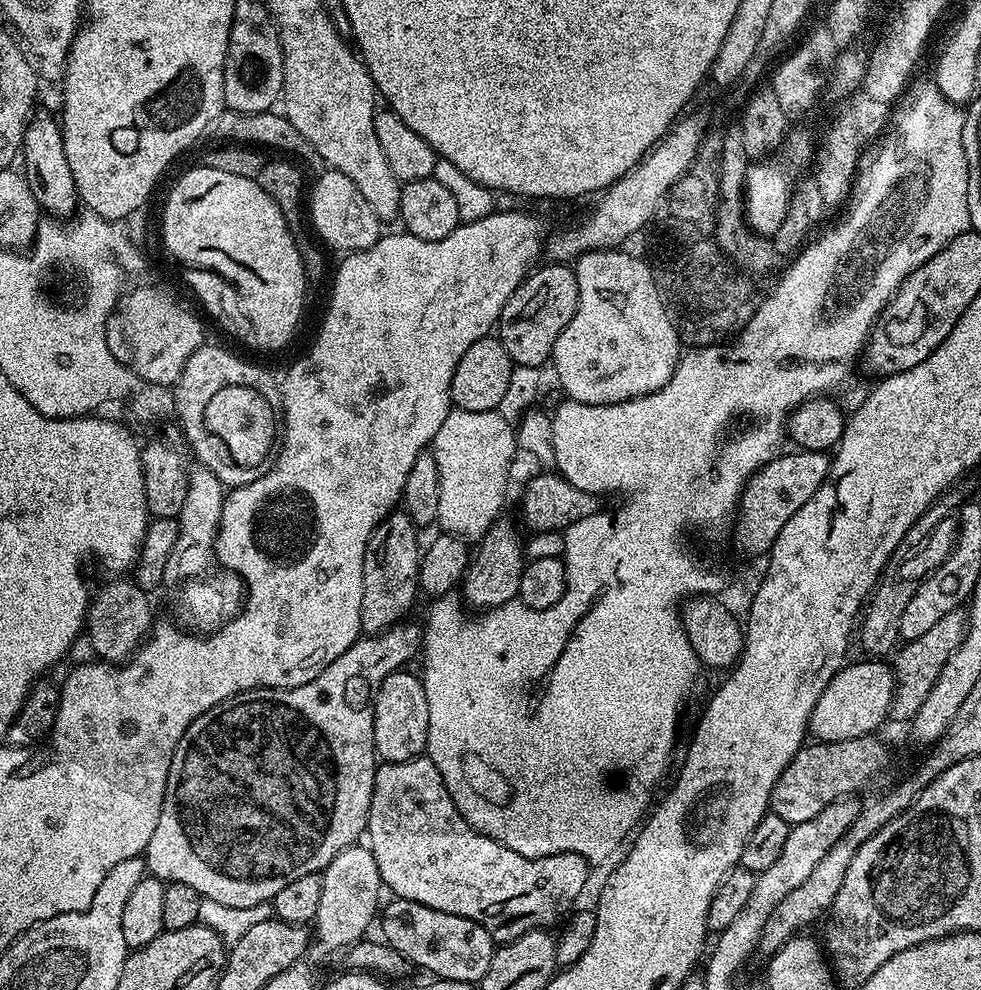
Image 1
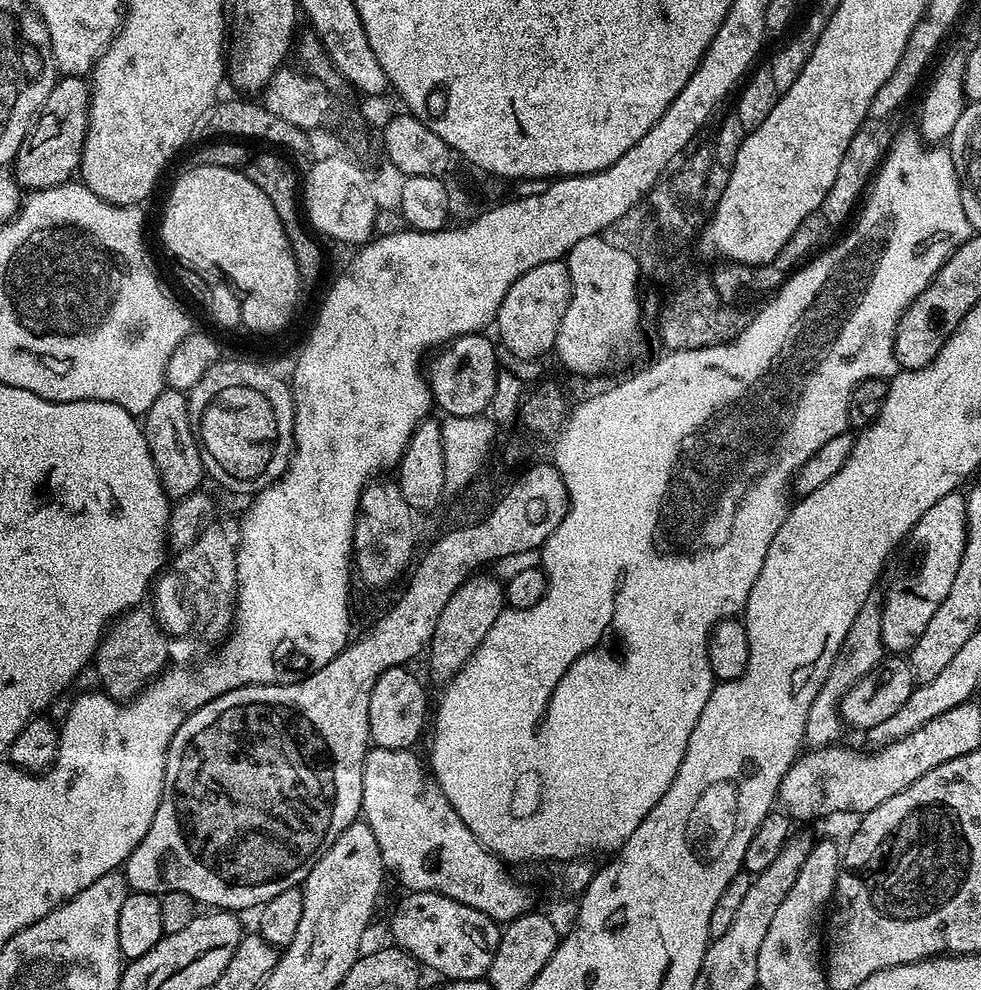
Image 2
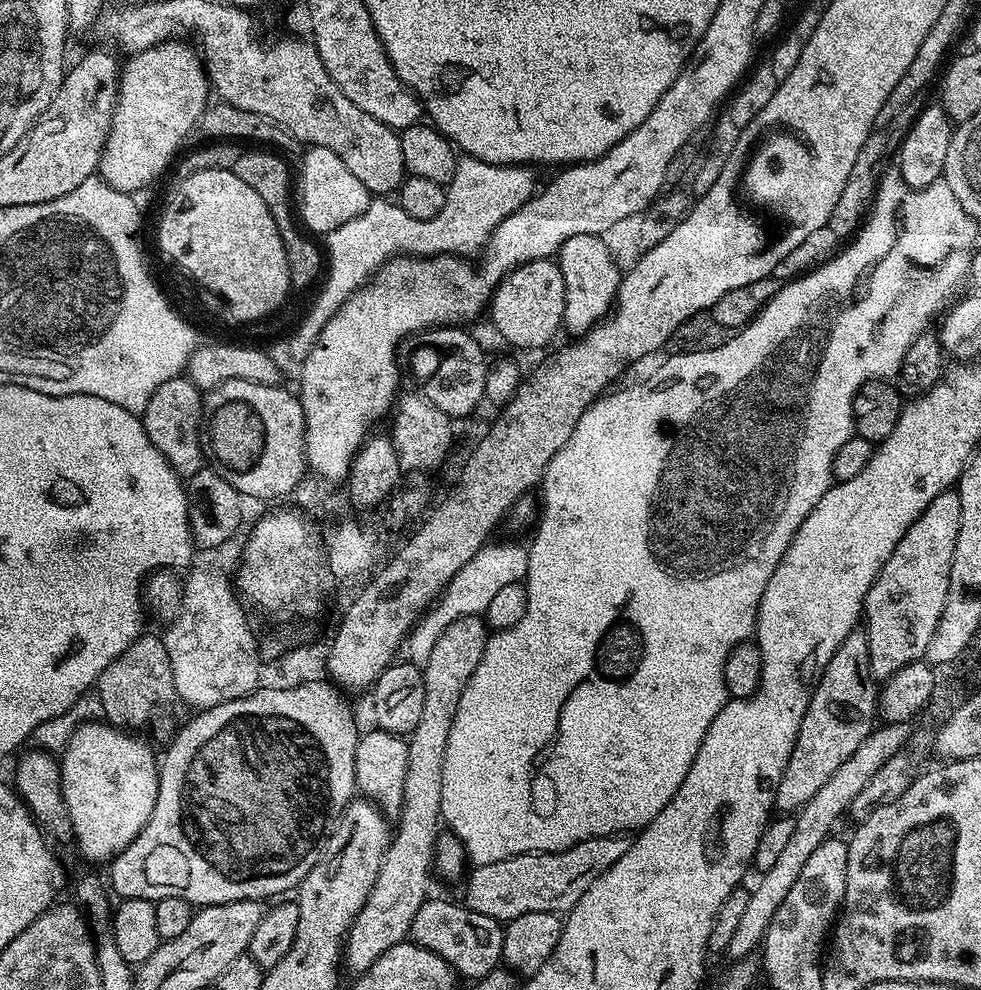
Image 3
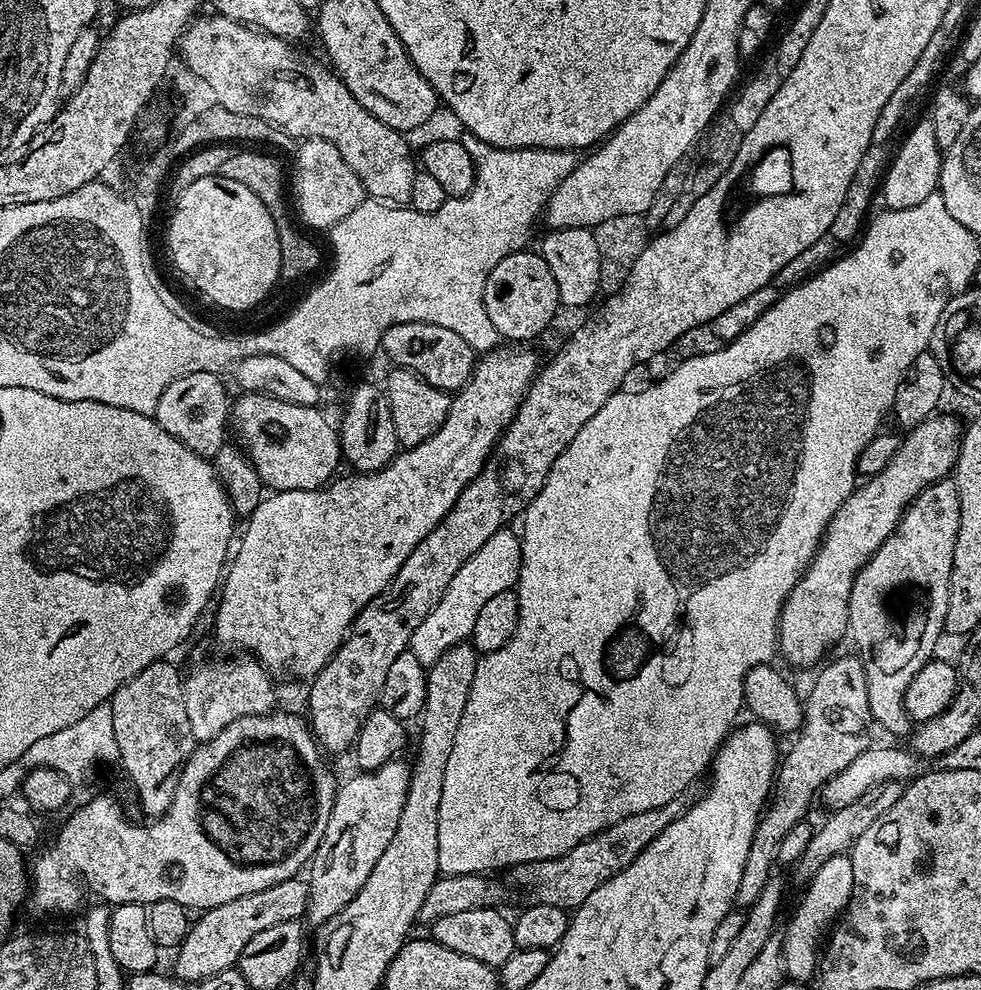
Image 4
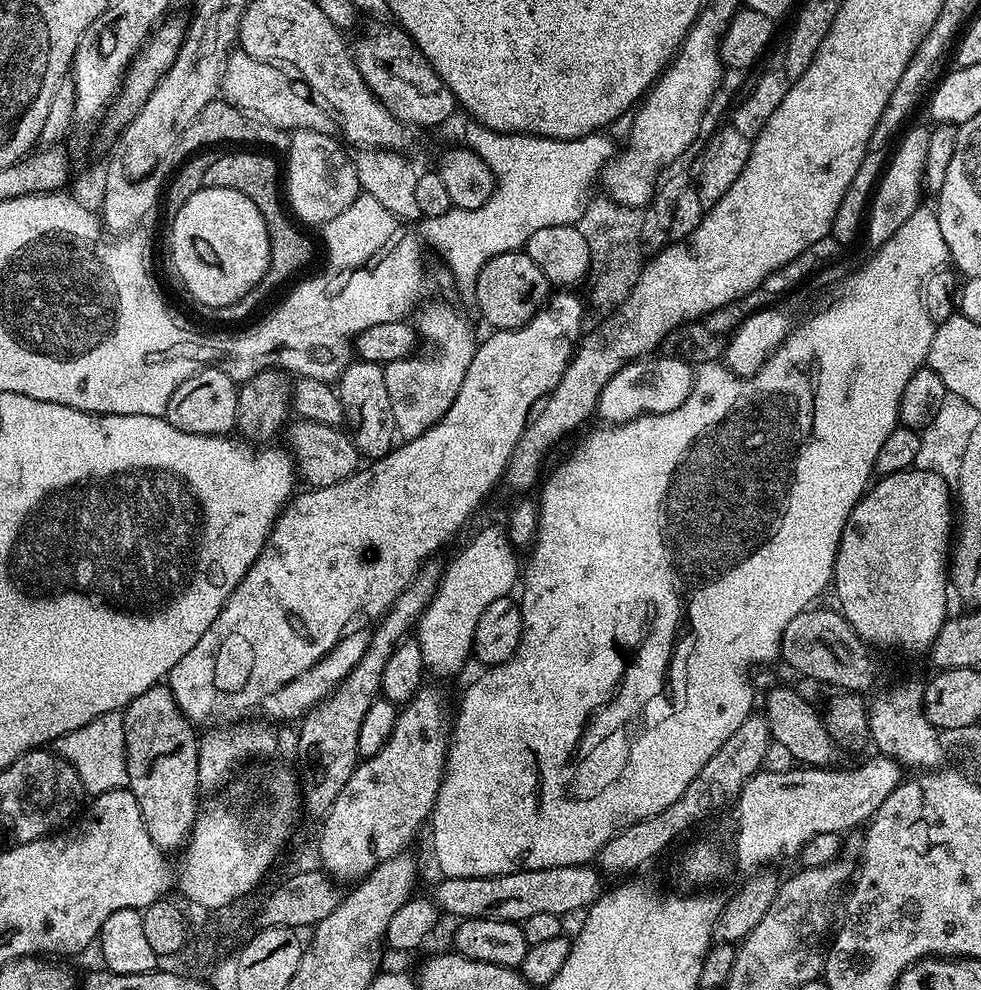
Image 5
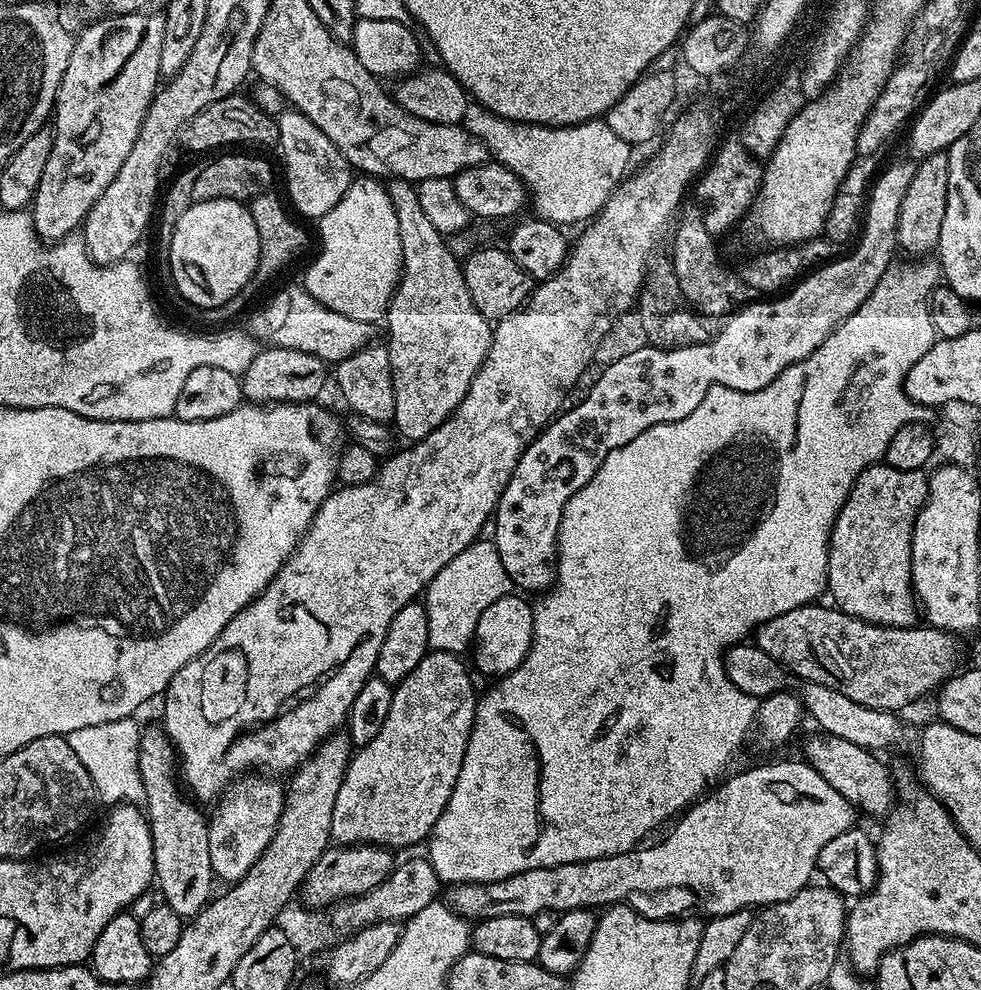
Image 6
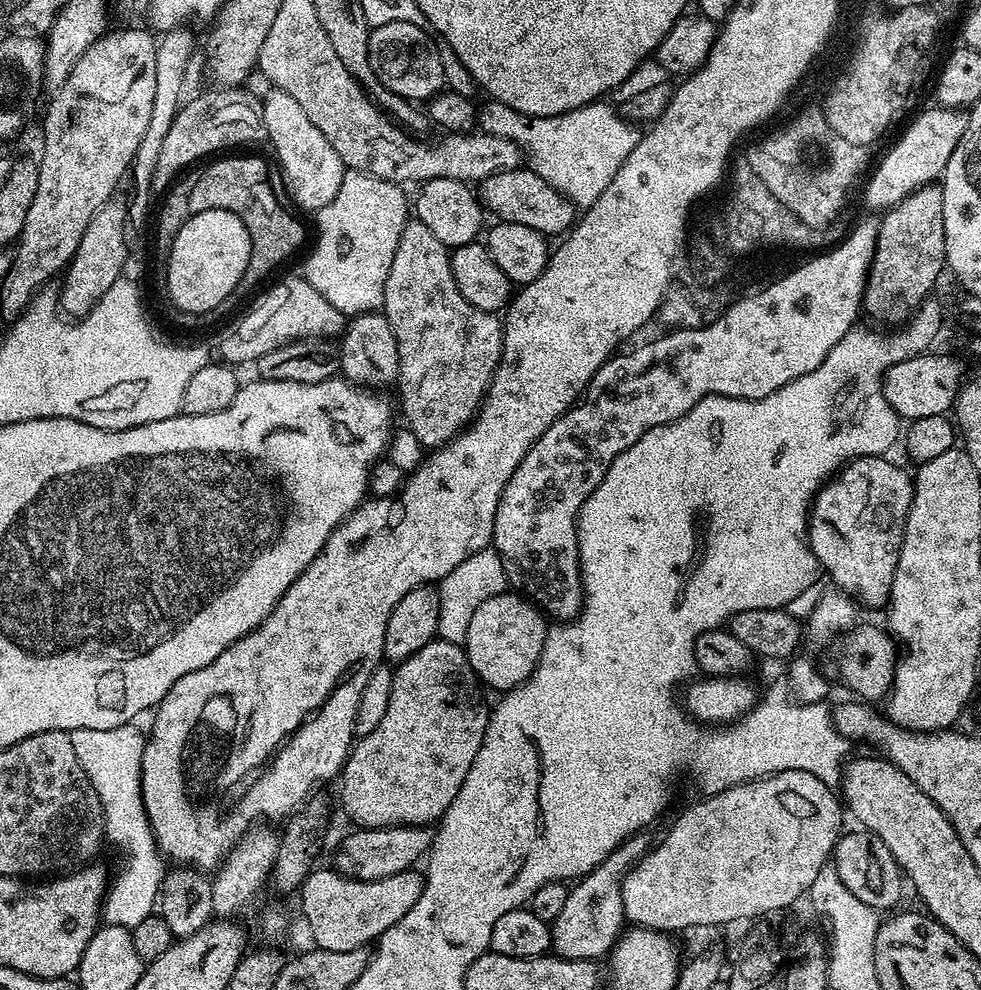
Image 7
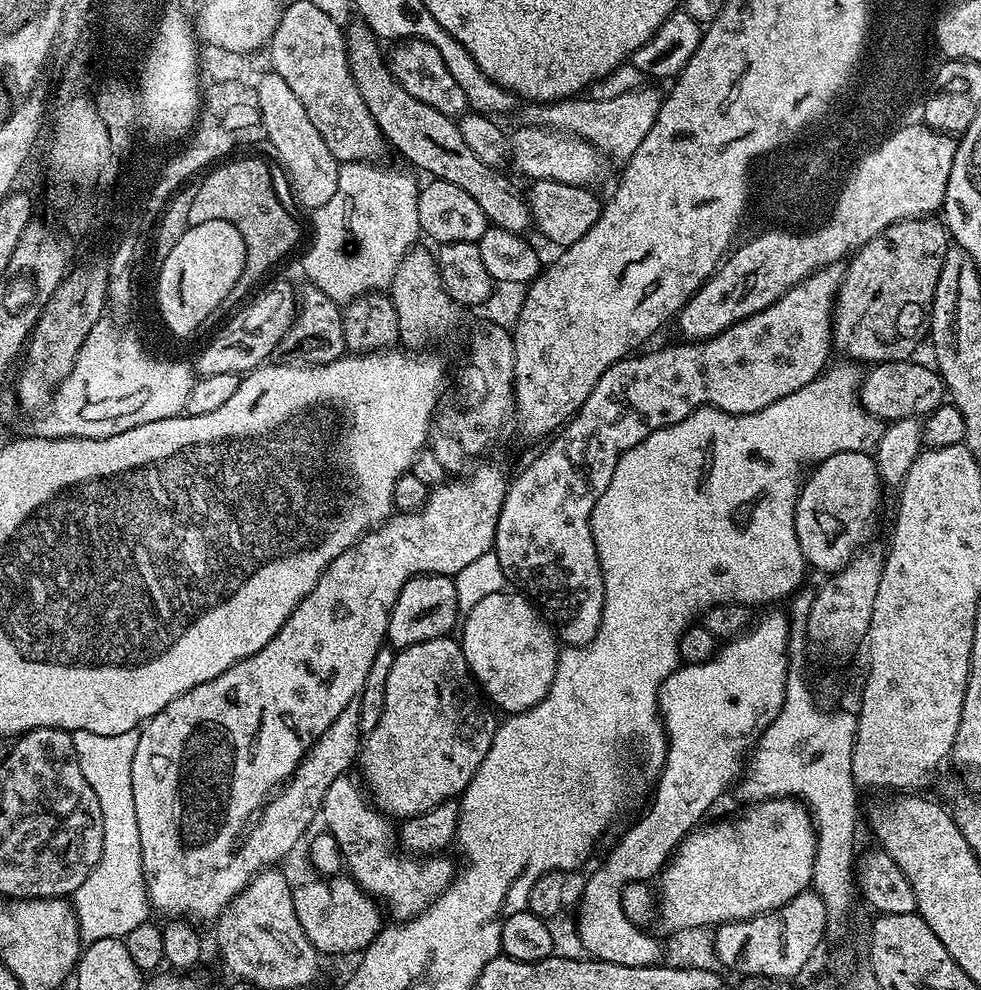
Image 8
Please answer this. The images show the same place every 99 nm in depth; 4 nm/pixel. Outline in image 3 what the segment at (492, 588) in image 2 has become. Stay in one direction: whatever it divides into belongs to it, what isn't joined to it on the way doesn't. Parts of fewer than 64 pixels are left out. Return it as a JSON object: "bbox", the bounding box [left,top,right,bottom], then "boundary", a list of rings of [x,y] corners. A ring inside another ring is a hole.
{"bbox":[342,615,490,974],"boundary":[[[479,615],[458,618],[442,631],[430,651],[430,660],[422,669],[422,714],[418,717],[418,726],[406,737],[408,753],[400,815],[382,858],[378,878],[374,878],[374,890],[370,890],[366,906],[358,910],[344,937],[342,964],[352,974],[366,971],[390,946],[405,943],[412,930],[414,914],[418,914],[424,901],[429,899],[428,875],[434,872],[436,842],[442,832],[442,758],[446,758],[446,741],[450,738],[450,726],[454,726],[454,714],[458,714],[458,702],[462,702],[462,690],[466,690],[466,682],[470,682],[474,670],[478,670],[478,662],[482,662],[489,635],[490,629]]]}

